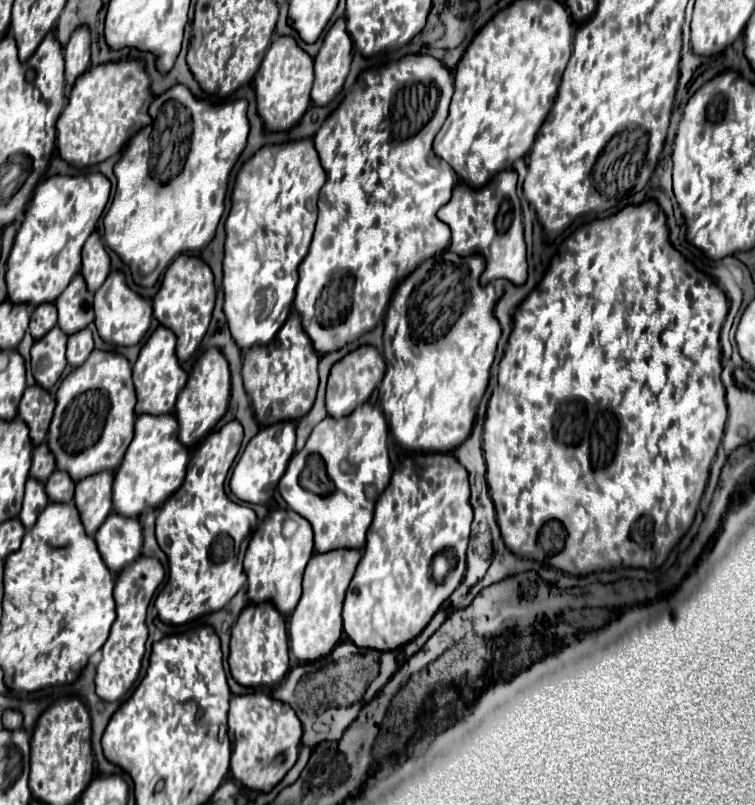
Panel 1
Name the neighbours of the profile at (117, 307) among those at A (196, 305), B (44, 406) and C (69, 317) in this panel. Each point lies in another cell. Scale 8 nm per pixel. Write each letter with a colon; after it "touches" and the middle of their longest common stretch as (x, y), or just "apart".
A: touches (152, 308)
B: apart
C: touches (92, 307)

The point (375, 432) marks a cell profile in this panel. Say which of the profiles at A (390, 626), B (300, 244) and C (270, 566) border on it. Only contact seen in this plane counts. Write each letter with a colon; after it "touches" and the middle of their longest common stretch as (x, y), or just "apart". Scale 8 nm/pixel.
A: touches (374, 509)
B: apart
C: touches (309, 523)

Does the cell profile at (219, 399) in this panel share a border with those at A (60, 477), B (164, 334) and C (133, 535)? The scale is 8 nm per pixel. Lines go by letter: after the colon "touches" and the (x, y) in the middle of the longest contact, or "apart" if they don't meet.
A: apart
B: touches (179, 392)
C: apart

